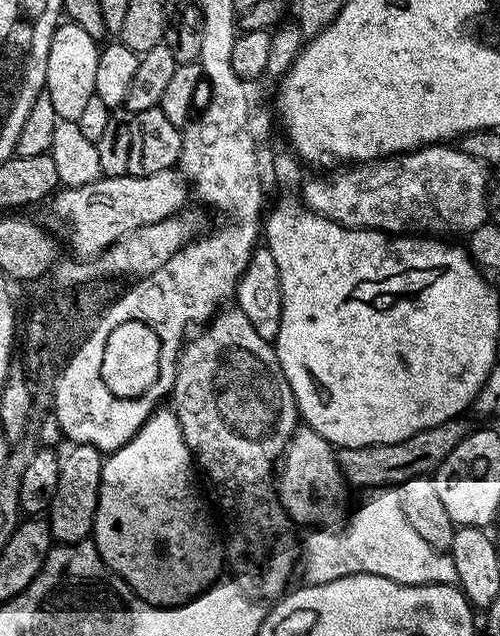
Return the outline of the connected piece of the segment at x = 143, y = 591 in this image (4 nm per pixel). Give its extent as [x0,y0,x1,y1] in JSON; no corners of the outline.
[94,409,226,607]

